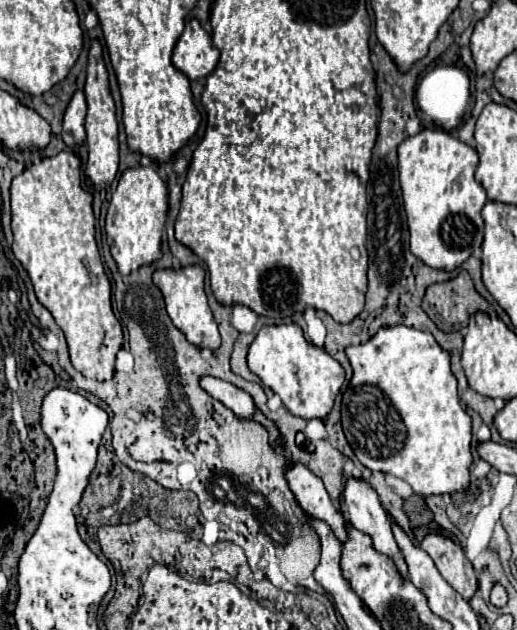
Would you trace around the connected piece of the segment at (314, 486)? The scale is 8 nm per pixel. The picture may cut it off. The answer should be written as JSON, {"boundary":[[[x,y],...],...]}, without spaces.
{"boundary":[[[289,466],[285,478],[303,506],[303,510],[317,520],[323,520],[333,532],[335,538],[345,544],[347,542],[347,524],[349,520],[339,512],[339,506],[329,498],[323,482],[307,468],[307,466]]]}

